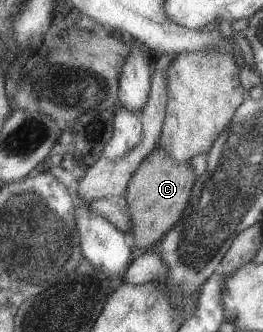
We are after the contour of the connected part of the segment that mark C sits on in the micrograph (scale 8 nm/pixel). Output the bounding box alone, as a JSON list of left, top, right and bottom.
[125,148,196,251]

